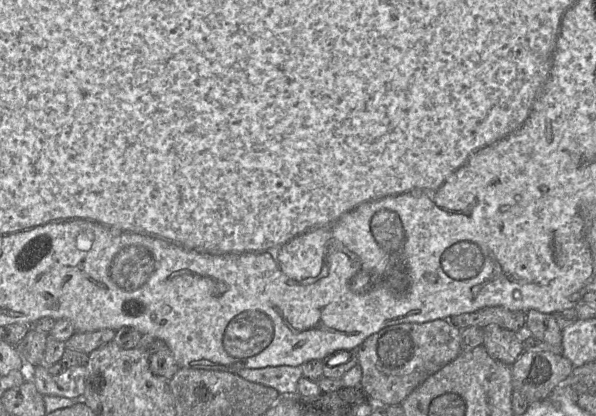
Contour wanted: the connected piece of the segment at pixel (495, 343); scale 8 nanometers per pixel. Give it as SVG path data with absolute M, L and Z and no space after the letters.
M499 326L484 328L482 345L492 358L509 366L512 366L524 352L523 335Z

